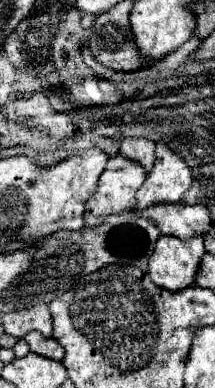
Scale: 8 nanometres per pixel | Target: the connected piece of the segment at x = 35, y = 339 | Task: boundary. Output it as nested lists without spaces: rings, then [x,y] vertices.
[[[32,331],[32,333],[28,333],[24,337],[24,341],[30,345],[30,351],[34,351],[34,353],[38,353],[42,357],[56,359],[56,361],[62,361],[62,357],[64,357],[62,345],[56,339],[52,339],[52,337],[44,337],[42,333]]]

